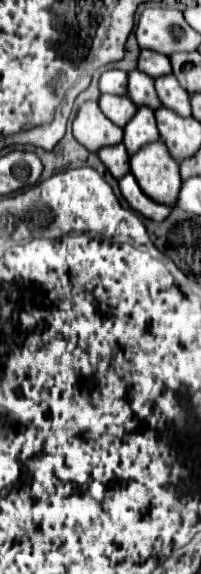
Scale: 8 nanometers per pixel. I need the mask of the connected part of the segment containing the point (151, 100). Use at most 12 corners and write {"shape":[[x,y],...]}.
{"shape":[[138,68],[128,72],[128,96],[136,106],[162,106],[154,80]]}

